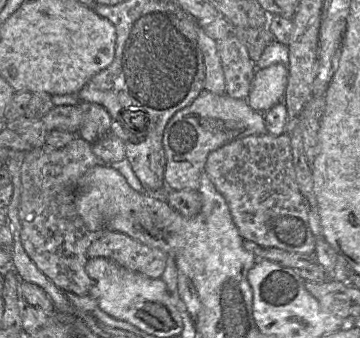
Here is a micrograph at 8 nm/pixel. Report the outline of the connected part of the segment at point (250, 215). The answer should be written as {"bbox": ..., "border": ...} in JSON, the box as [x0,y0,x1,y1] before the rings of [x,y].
{"bbox":[205,133,316,255],"border":[[[265,133],[236,139],[209,153],[205,172],[216,190],[224,197],[243,239],[287,252],[314,255],[316,238],[311,232],[306,205],[296,182],[290,134],[273,136]]]}

